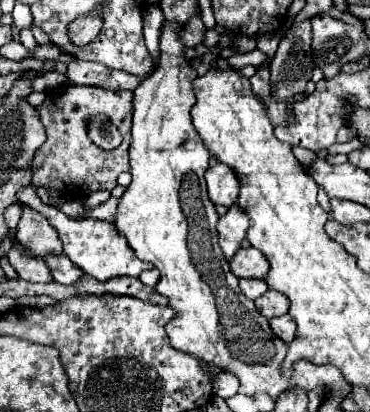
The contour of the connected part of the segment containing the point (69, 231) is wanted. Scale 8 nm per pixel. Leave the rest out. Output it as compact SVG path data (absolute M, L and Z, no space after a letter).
M32 184L24 186L24 190L20 188L18 192L18 202L28 202L30 208L38 210L40 214L44 214L48 218L48 222L58 230L60 242L64 246L64 254L88 276L96 278L96 280L106 280L106 278L114 278L114 276L138 276L142 270L150 268L150 262L142 262L136 258L134 250L128 246L126 238L118 234L116 226L112 222L104 222L104 220L94 220L94 218L86 218L86 220L76 220L66 216L64 212L60 212L56 206L46 206L40 202L36 188Z

